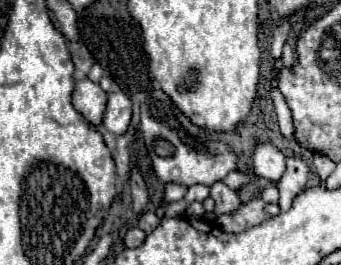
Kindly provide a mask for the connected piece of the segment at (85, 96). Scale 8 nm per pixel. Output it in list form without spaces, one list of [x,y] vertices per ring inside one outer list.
[[[84,78],[78,80],[72,90],[72,106],[94,126],[102,124],[104,108],[106,108],[106,92],[100,84]]]

